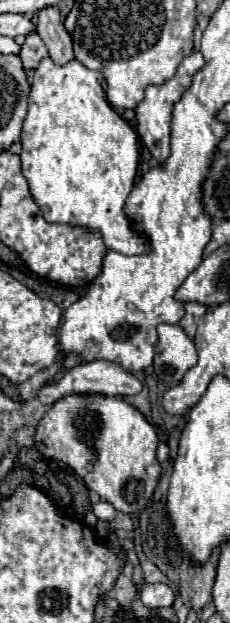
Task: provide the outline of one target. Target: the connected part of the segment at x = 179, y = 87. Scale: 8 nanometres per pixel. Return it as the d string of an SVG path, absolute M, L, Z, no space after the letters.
M192 51L182 65L176 71L176 77L162 83L162 85L150 85L146 89L146 97L144 101L136 107L136 121L138 121L138 135L142 137L144 145L150 149L152 157L156 157L160 163L170 155L170 113L172 113L172 105L182 97L182 93L190 87L192 75L204 65L204 59L198 51Z

